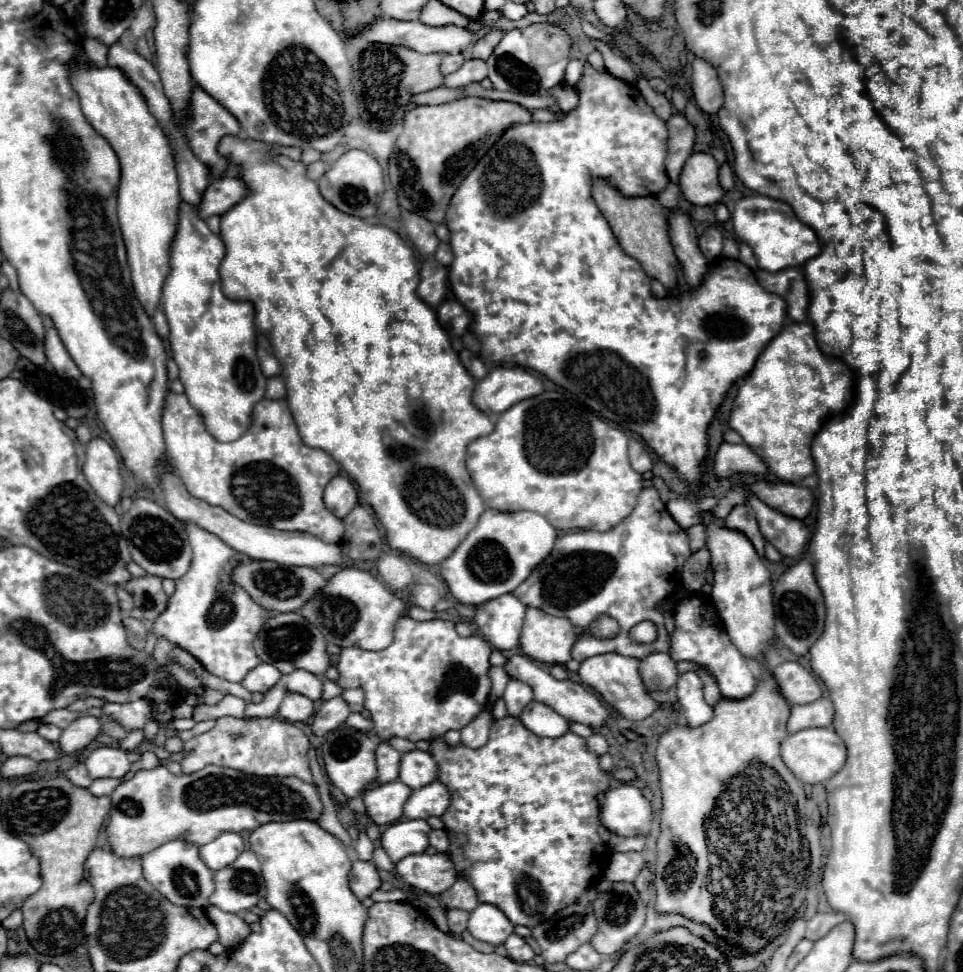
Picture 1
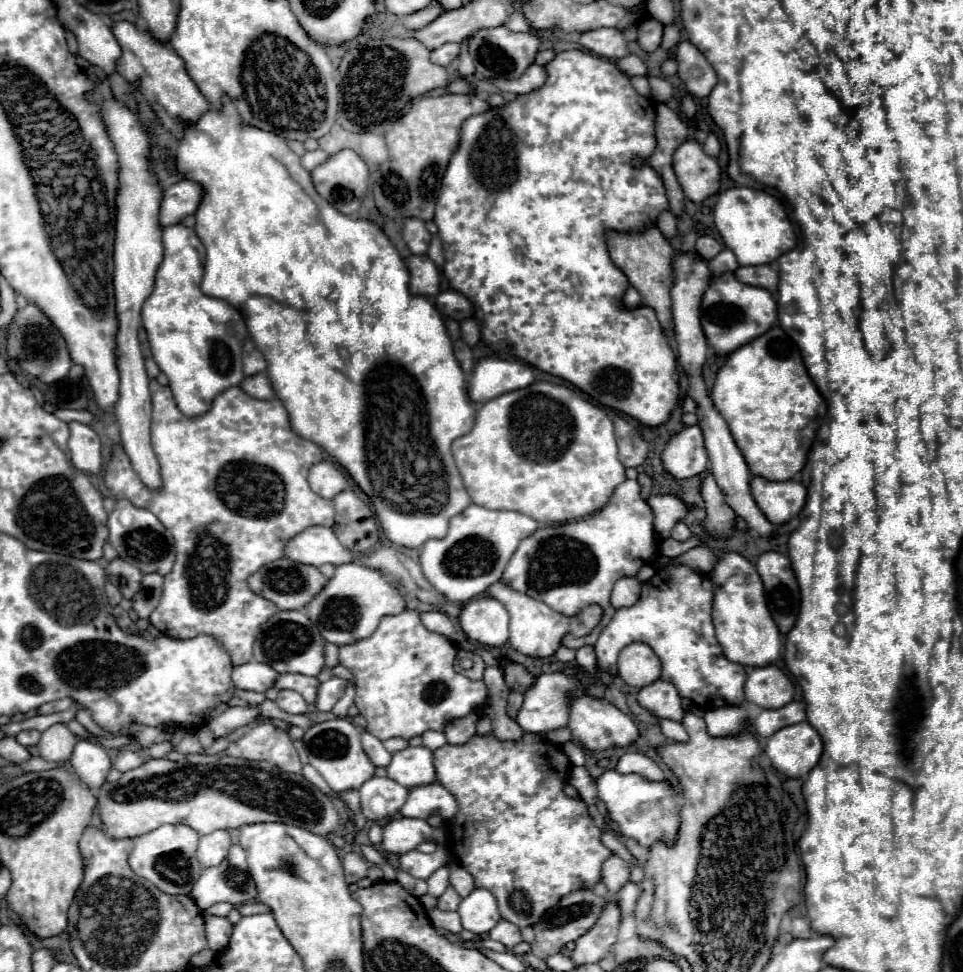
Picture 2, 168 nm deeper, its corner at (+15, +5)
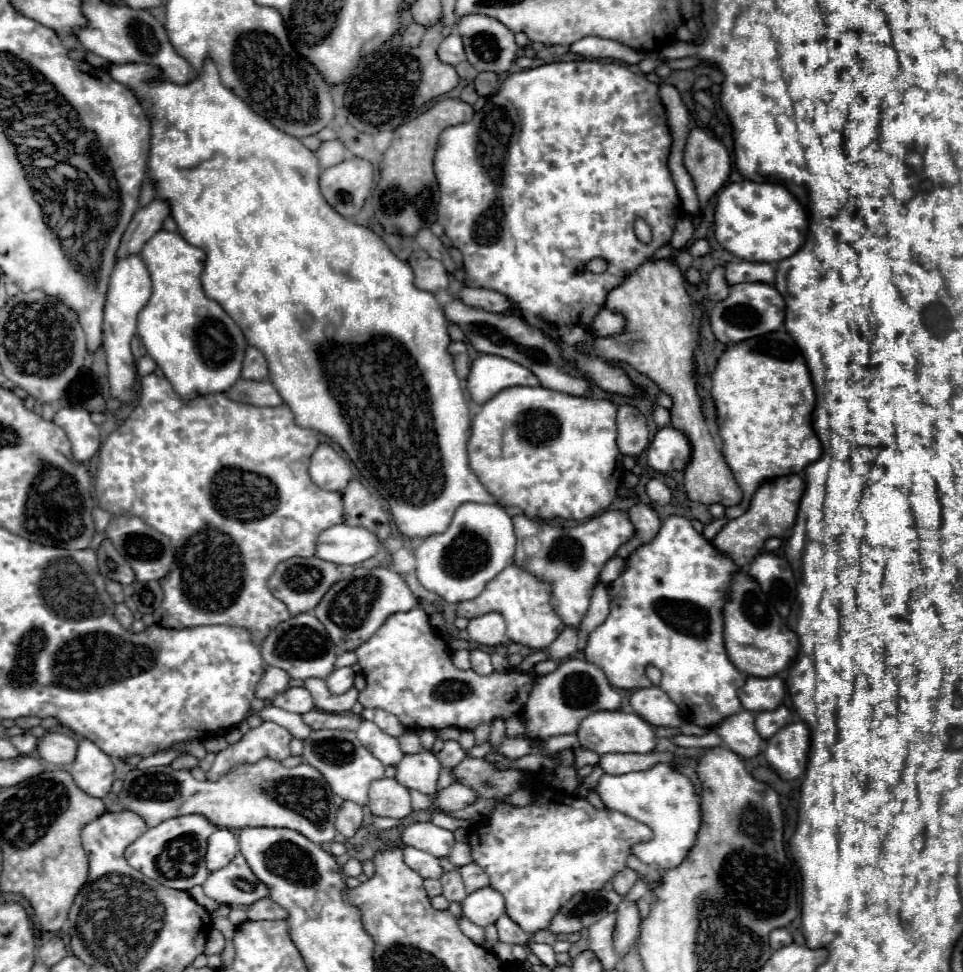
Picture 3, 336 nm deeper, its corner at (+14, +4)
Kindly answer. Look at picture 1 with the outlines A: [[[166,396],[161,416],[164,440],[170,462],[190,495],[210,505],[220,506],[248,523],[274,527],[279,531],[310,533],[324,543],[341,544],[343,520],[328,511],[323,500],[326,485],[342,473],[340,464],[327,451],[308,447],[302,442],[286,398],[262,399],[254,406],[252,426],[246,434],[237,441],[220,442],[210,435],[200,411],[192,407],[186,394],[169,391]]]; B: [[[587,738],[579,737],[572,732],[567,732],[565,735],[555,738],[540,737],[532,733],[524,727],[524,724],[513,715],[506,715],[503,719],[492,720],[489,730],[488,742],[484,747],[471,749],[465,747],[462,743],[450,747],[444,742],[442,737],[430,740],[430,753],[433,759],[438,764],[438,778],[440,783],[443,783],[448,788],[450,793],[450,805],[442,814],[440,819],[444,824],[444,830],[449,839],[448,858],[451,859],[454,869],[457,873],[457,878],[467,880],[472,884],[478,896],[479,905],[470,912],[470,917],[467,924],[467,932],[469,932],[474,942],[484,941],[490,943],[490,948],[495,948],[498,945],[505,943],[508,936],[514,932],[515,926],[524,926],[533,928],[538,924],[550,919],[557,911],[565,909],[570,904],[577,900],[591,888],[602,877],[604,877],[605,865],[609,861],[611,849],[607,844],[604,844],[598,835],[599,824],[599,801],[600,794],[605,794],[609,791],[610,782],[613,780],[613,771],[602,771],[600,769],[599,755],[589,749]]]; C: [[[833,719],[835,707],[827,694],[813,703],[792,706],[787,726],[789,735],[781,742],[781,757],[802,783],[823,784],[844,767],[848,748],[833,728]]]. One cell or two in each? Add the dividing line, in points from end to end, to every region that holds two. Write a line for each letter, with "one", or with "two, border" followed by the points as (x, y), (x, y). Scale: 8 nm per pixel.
A: one
B: two, border (479, 903), (488, 902), (493, 904), (514, 926)
C: two, border (832, 728), (828, 726), (808, 727), (789, 734)

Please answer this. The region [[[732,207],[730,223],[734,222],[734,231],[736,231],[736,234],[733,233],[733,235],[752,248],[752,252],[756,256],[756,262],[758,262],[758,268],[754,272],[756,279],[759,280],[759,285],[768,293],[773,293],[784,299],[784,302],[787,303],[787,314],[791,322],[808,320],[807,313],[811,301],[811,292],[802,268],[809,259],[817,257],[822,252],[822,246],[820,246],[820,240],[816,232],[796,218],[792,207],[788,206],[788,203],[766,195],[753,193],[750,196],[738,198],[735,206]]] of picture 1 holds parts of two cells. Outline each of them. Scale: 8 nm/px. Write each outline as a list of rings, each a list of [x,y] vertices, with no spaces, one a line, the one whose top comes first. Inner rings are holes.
[[[761,194],[738,198],[732,206],[730,223],[734,222],[736,239],[745,242],[756,256],[758,268],[777,272],[786,268],[803,268],[809,259],[822,252],[816,232],[796,218],[788,203]]]
[[[756,268],[754,272],[764,290],[780,296],[787,303],[791,322],[808,320],[811,292],[801,268],[786,268],[777,272]]]

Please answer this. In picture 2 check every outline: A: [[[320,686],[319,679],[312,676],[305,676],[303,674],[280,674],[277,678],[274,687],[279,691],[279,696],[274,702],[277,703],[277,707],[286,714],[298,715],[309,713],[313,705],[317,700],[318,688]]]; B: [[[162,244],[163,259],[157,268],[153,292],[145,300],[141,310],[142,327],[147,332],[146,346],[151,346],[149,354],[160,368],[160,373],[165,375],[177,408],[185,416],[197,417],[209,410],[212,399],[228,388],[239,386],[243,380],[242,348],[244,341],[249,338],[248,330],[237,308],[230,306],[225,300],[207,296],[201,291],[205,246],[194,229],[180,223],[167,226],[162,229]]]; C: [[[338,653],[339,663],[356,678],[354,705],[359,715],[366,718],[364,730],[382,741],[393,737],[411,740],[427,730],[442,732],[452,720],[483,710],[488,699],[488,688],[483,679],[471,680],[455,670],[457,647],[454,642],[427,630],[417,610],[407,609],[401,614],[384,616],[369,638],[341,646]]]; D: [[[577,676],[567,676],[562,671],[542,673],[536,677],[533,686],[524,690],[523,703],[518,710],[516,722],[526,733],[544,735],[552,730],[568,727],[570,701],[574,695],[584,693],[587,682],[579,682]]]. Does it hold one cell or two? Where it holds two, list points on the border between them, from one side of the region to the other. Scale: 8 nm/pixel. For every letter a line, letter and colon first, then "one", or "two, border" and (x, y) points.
A: two, border (280, 691), (283, 688), (294, 689), (312, 706)
B: one
C: one
D: one

